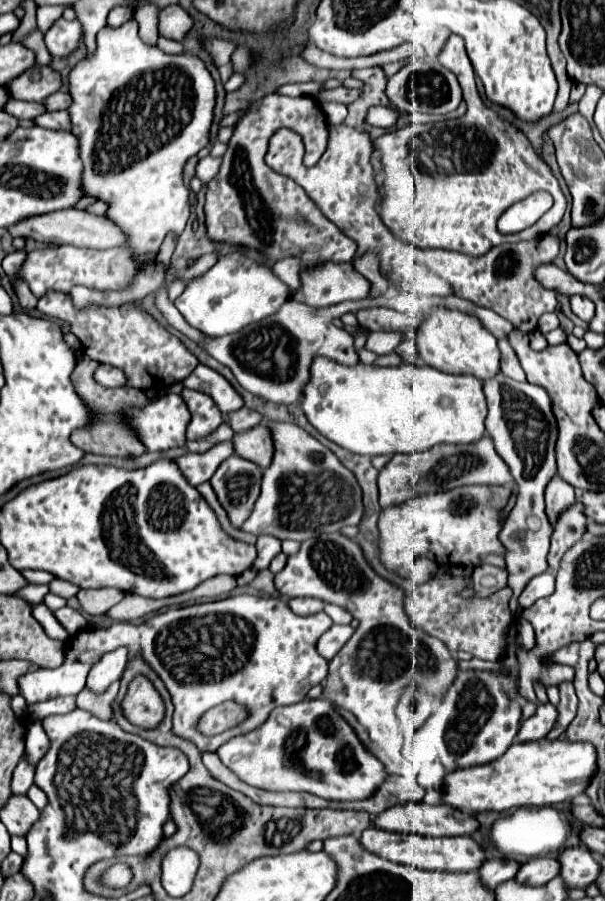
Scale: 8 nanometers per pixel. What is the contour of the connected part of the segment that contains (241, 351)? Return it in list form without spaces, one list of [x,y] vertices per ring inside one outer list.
[[[385,293],[382,296],[358,301],[343,301],[333,307],[309,307],[289,299],[279,313],[243,327],[239,333],[225,337],[207,337],[205,351],[219,363],[227,365],[235,379],[253,395],[263,397],[273,403],[297,403],[301,399],[301,389],[309,379],[309,367],[315,355],[325,355],[341,365],[355,365],[359,361],[353,349],[353,337],[333,325],[335,317],[343,313],[355,313],[357,309],[389,304]]]

